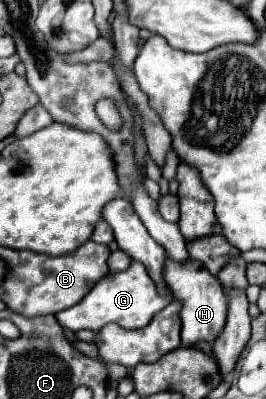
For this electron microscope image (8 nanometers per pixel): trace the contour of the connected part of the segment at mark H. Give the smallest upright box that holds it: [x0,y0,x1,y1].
[165,260,227,346]

